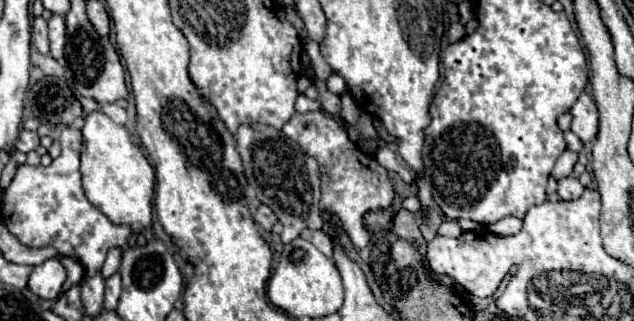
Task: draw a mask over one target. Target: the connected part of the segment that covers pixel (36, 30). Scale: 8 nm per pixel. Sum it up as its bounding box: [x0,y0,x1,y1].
[33,17,49,55]

